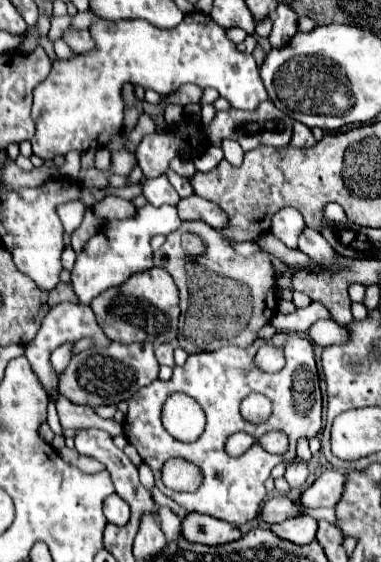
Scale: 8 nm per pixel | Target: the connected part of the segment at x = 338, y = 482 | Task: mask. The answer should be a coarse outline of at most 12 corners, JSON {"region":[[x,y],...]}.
{"region":[[323,471],[301,495],[305,507],[335,507],[345,487],[341,471]]}

